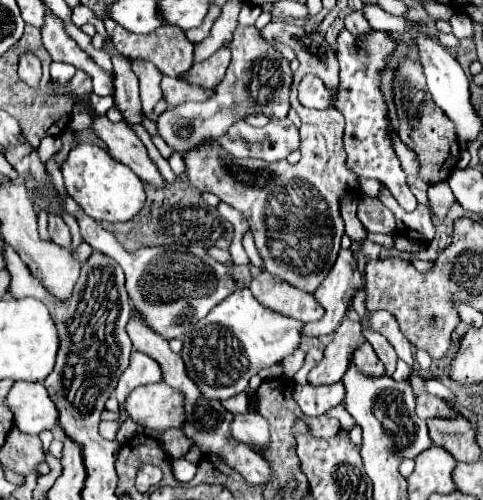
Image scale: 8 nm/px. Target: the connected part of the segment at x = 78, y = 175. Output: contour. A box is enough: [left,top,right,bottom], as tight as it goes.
[61,143,145,223]

